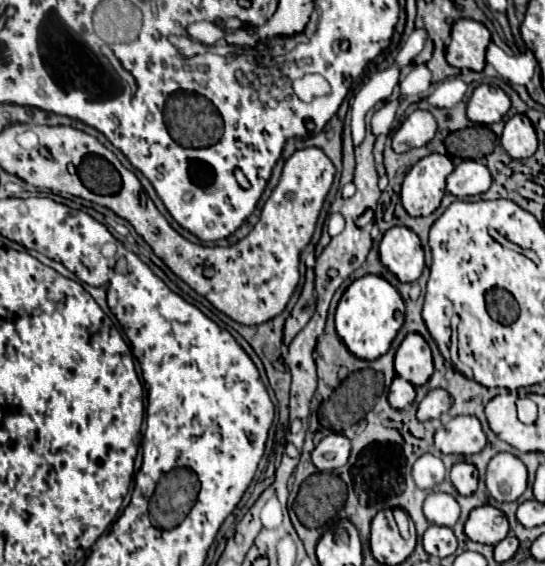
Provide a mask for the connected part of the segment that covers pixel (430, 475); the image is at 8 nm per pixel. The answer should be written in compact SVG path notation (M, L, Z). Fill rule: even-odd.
M421 455L413 465L413 479L421 489L433 489L445 479L445 465L435 455Z

